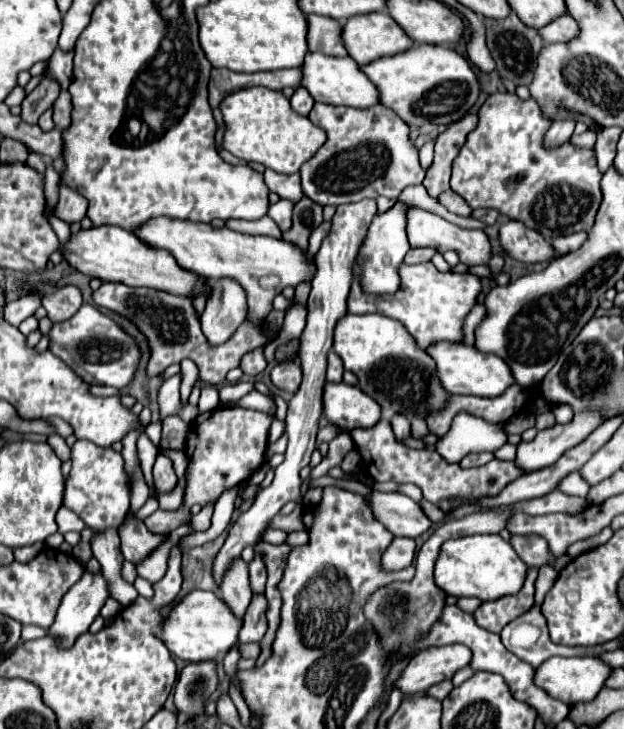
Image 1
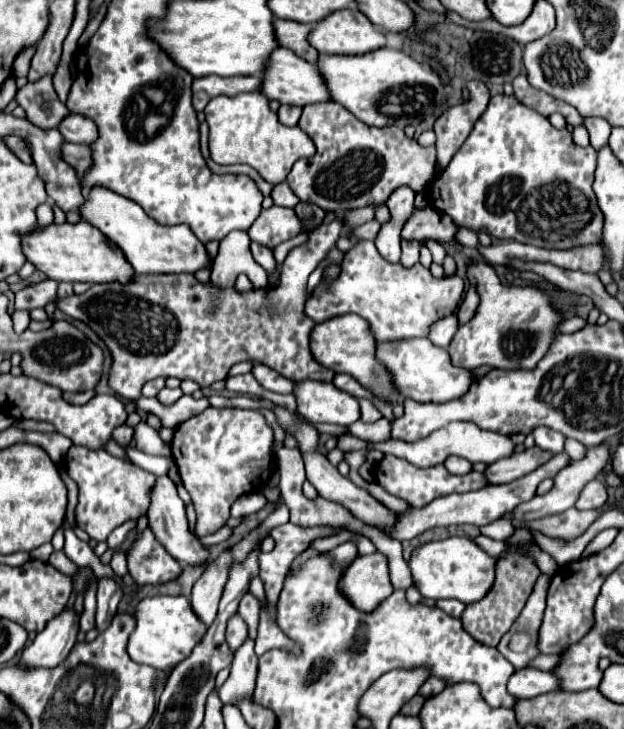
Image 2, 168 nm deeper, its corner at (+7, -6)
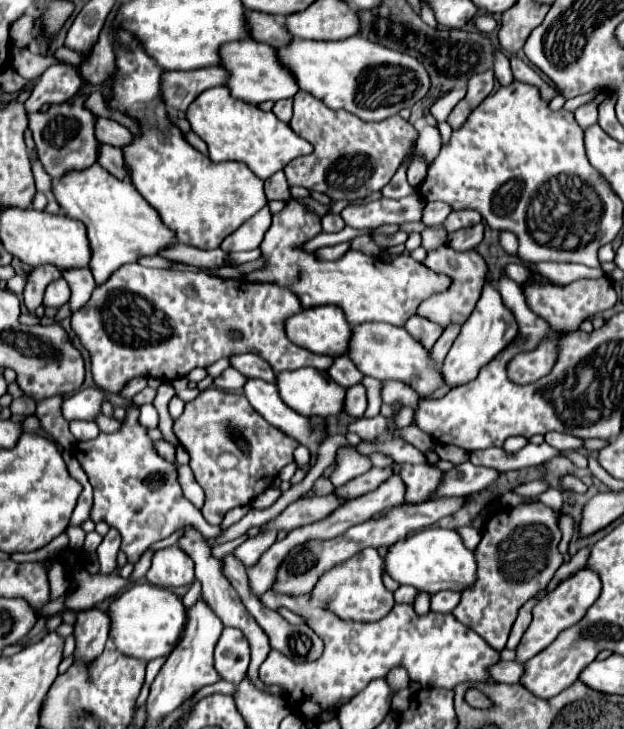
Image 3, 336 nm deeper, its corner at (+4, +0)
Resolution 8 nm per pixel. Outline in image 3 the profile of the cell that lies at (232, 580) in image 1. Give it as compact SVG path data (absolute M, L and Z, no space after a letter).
M226 627L216 643L214 667L224 681L240 683L250 663L250 643L242 631Z

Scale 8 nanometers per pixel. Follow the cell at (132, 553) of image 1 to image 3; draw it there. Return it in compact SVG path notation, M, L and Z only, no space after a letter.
M172 545L154 553L146 579L152 585L180 587L194 581L194 563L180 551L180 547Z

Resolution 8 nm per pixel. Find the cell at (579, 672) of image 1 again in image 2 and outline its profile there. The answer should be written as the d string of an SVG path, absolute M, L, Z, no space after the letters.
M531 667L517 669L511 675L511 681L507 681L507 691L517 699L531 699L541 693L549 693L557 689L559 689L559 681L555 679L553 673Z

